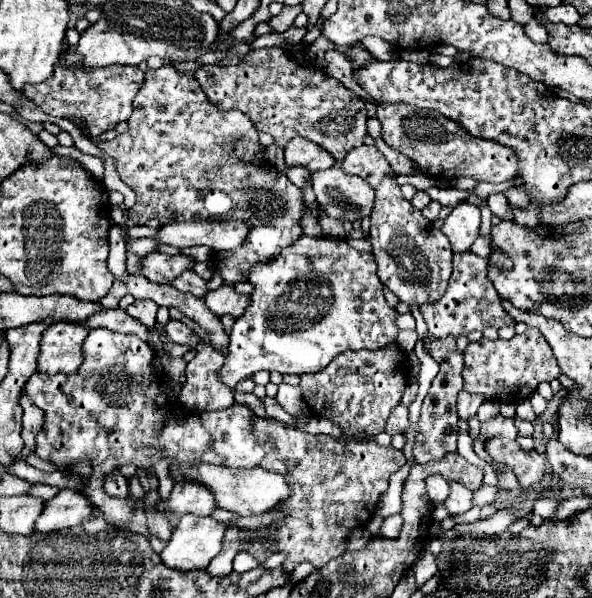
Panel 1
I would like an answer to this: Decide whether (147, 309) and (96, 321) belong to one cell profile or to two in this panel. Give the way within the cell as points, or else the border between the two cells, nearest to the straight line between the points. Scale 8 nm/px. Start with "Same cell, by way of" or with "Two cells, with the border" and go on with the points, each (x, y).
Two cells, with the border (126, 310), (129, 316), (132, 316), (135, 320), (138, 320), (141, 324), (144, 324), (149, 328)

